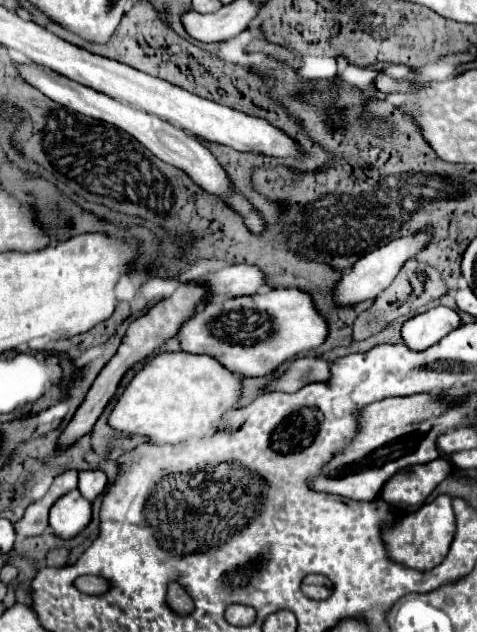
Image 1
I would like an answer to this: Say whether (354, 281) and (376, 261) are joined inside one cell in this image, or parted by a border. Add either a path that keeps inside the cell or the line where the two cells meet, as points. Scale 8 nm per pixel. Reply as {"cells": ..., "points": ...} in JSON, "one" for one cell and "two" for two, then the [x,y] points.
{"cells":"one","points":[[369,277]]}

